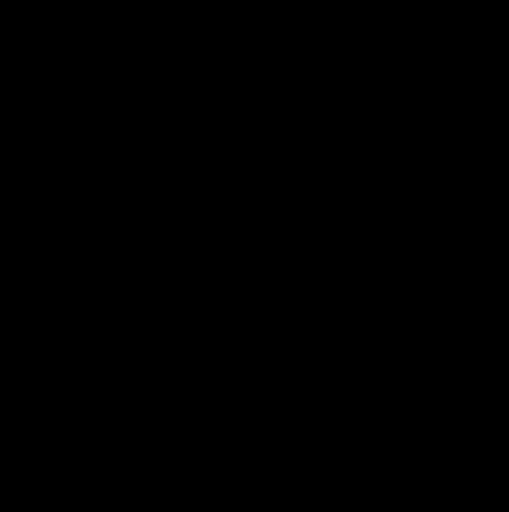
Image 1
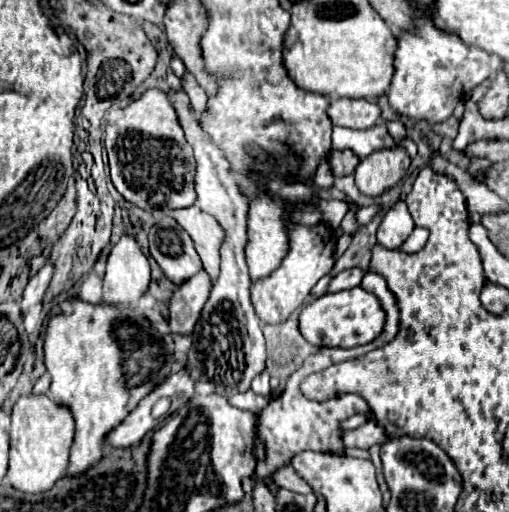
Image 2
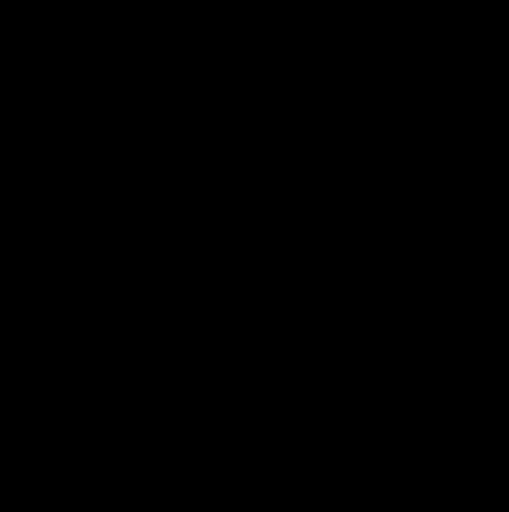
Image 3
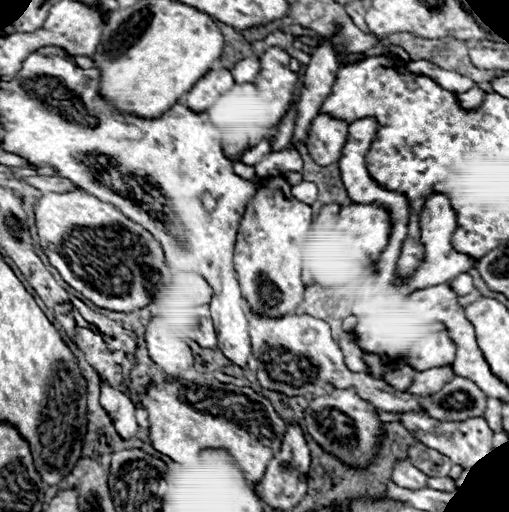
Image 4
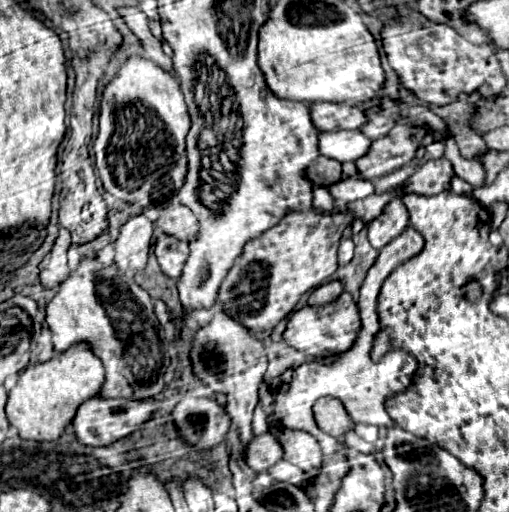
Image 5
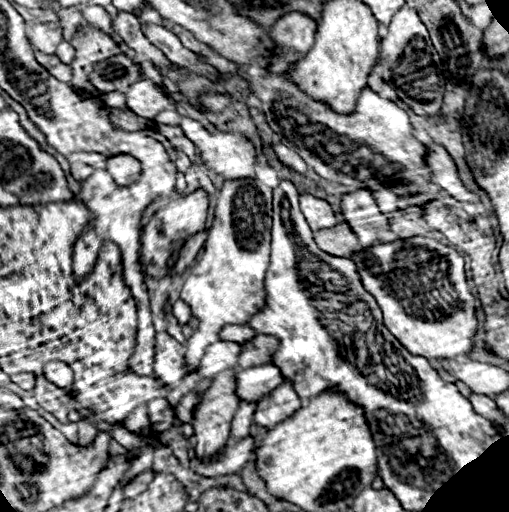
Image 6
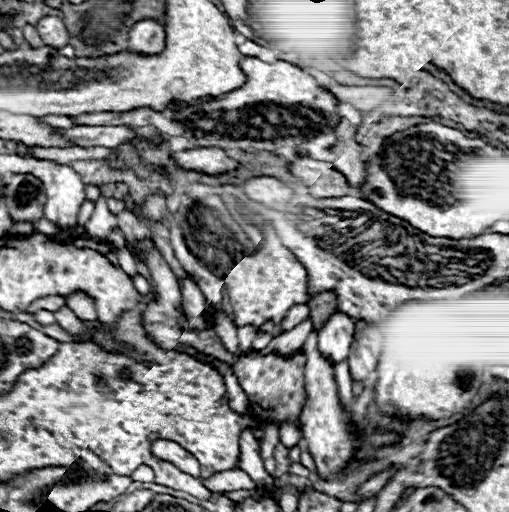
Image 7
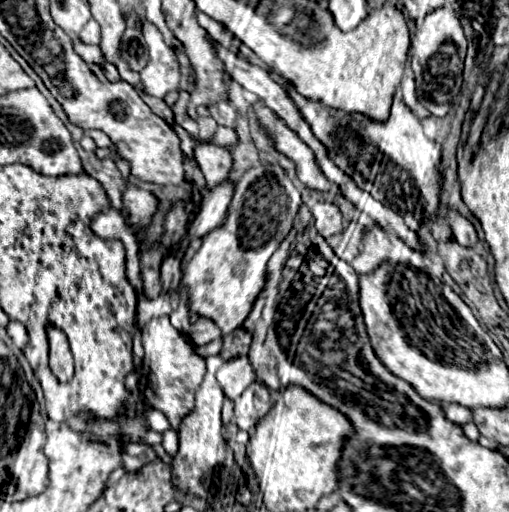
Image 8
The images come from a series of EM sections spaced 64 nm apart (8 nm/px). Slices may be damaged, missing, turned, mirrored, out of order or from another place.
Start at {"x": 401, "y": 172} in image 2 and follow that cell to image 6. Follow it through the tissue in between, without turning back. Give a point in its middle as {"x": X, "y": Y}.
{"x": 211, "y": 415}

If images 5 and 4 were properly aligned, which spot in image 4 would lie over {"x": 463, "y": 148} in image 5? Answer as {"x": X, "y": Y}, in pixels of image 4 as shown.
{"x": 321, "y": 31}

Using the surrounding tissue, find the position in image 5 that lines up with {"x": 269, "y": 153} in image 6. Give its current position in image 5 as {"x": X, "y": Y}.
{"x": 189, "y": 334}

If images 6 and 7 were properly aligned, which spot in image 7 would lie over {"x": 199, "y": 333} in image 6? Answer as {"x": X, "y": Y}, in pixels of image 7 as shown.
{"x": 272, "y": 337}

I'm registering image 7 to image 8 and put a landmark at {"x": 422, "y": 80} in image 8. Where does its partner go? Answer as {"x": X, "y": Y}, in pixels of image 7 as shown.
{"x": 260, "y": 37}

